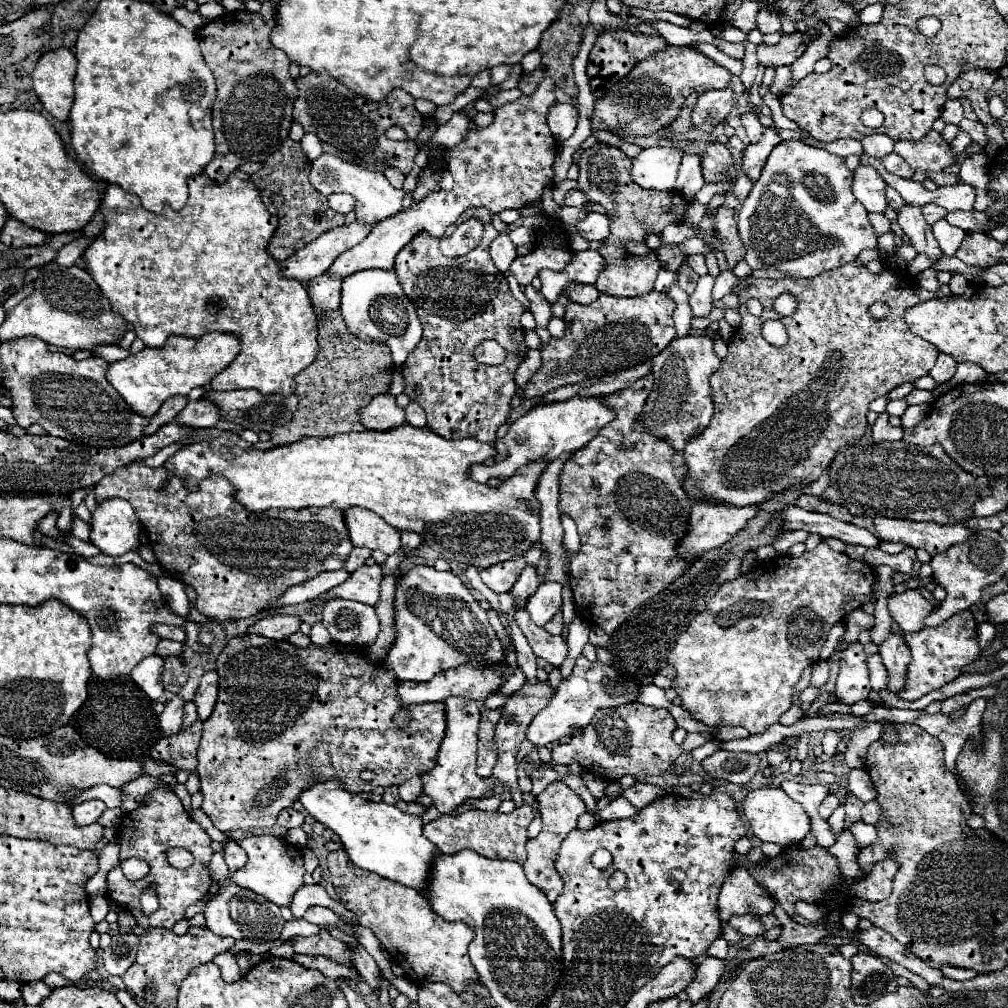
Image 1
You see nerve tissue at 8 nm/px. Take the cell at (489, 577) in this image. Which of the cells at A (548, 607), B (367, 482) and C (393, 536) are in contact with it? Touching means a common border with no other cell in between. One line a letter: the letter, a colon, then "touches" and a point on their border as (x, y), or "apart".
A: apart
B: touches (501, 562)
C: apart

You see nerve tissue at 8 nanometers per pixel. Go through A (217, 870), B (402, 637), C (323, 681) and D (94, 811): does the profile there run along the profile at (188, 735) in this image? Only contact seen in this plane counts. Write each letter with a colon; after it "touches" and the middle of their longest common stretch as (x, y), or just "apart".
A: apart
B: apart
C: touches (198, 746)
D: apart

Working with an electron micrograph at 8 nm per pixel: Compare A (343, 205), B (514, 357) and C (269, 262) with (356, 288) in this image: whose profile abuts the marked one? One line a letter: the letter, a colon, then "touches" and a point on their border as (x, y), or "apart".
A: apart
B: touches (415, 312)
C: apart

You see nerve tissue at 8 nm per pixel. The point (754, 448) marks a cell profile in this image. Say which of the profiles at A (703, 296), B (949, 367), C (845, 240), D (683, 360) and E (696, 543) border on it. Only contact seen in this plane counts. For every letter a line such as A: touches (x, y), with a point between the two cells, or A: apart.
A: apart
B: touches (934, 363)
C: touches (803, 277)
D: touches (712, 403)
E: touches (729, 503)

